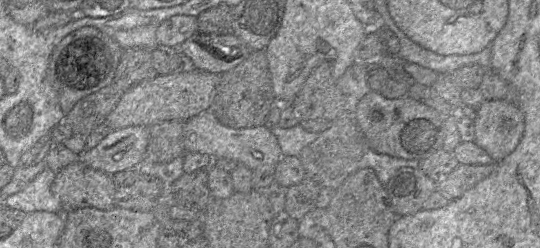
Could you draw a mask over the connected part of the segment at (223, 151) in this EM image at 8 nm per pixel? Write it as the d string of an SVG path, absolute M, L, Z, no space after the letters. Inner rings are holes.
M207 111L184 122L183 143L185 152L204 153L214 159L231 159L255 170L264 165L276 165L283 157L277 138L265 126L233 129L221 124Z

